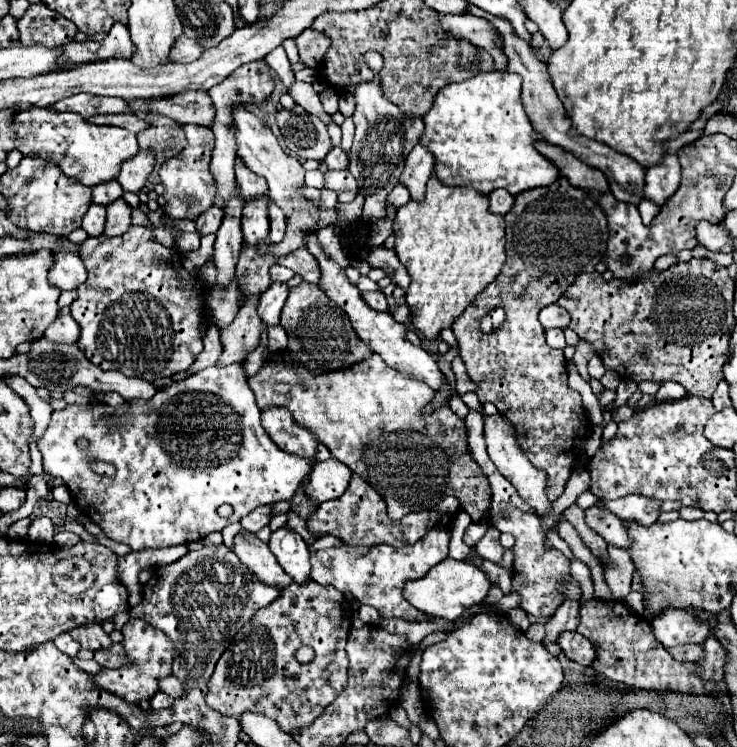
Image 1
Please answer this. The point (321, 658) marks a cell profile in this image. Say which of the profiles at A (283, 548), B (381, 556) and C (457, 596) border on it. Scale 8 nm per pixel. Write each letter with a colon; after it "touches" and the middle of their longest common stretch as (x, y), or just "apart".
A: touches (301, 583)
B: touches (328, 584)
C: apart

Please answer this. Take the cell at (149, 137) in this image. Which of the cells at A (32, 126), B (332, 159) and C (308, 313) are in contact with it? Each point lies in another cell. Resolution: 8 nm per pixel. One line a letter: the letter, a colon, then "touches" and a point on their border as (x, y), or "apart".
A: touches (137, 140)
B: apart
C: apart

